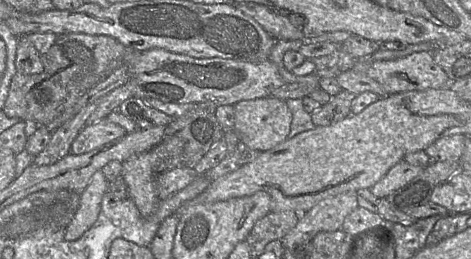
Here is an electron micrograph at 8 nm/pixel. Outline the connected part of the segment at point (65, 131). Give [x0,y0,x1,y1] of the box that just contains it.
[32,101,98,164]

